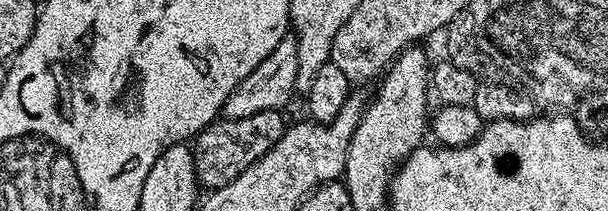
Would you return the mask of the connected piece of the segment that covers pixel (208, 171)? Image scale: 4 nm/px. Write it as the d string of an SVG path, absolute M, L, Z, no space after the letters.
M266 110L241 118L221 117L197 134L192 150L192 170L197 180L205 186L205 191L211 192L230 184L230 180L242 176L250 164L266 156L266 152L270 152L270 148L274 148L274 144L278 144L284 135L286 121L282 115L280 110Z

